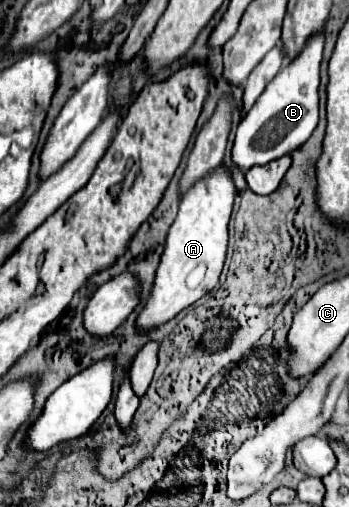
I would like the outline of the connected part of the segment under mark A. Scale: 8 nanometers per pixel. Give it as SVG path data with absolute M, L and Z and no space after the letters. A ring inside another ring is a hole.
M219 166L209 178L203 178L189 190L181 204L179 214L169 228L167 244L155 274L155 282L151 288L151 296L143 310L137 314L135 326L141 332L149 332L171 318L175 318L185 306L191 306L199 298L203 298L211 288L219 284L219 274L225 264L227 244L229 244L229 218L235 198L235 186L229 172Z

